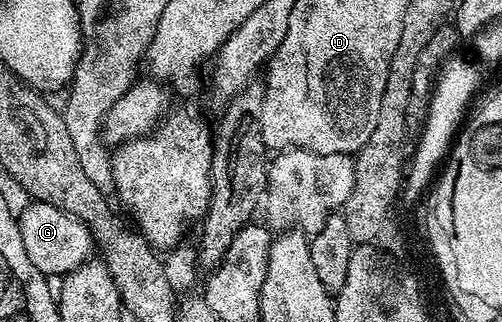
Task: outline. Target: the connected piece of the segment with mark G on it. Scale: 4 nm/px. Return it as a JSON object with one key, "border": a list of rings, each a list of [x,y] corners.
{"border":[[[29,202],[27,208],[19,214],[18,220],[26,255],[44,276],[64,276],[65,273],[71,273],[93,254],[91,251],[94,251],[94,242],[88,227],[52,204]]]}

